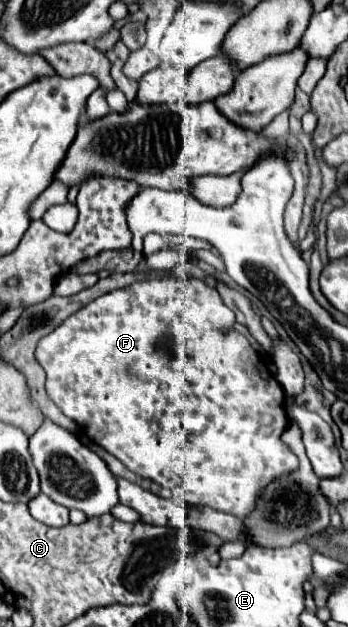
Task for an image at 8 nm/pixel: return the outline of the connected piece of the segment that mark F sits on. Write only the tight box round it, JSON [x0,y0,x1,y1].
[35,279,297,517]

